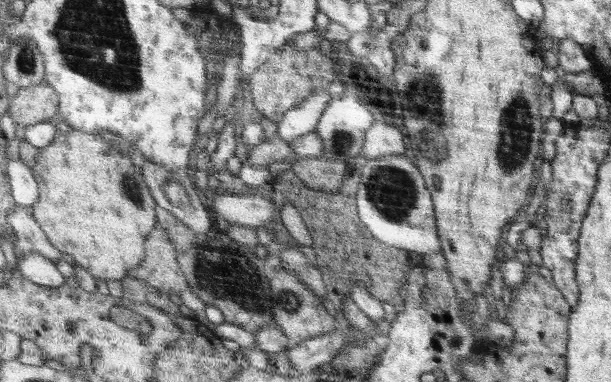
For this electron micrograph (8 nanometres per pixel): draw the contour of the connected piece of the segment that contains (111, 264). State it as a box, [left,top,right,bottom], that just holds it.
[33,128,159,281]

